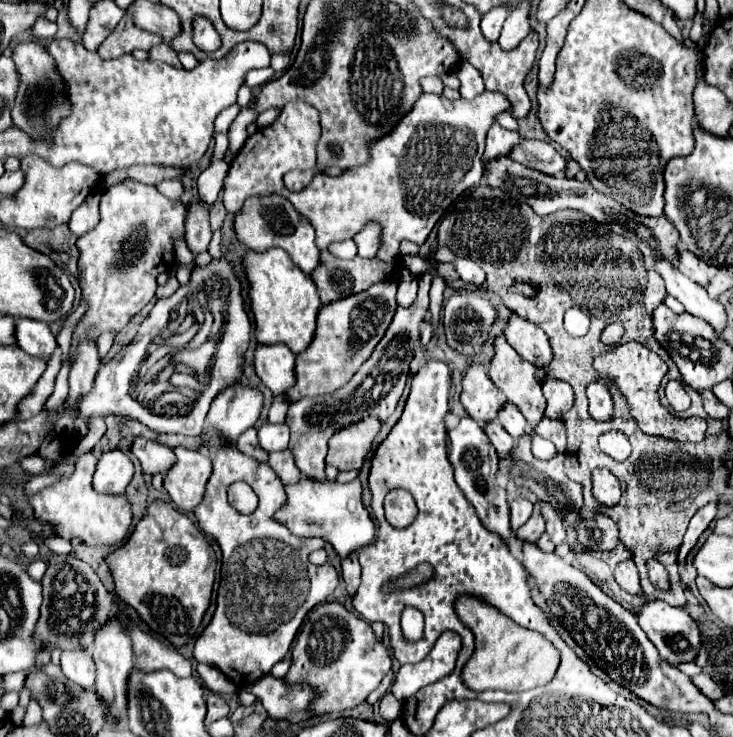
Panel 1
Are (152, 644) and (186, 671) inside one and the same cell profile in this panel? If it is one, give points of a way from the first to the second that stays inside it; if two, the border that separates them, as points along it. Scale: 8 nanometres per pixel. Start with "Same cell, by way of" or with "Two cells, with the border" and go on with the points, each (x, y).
Same cell, by way of (171, 659)

